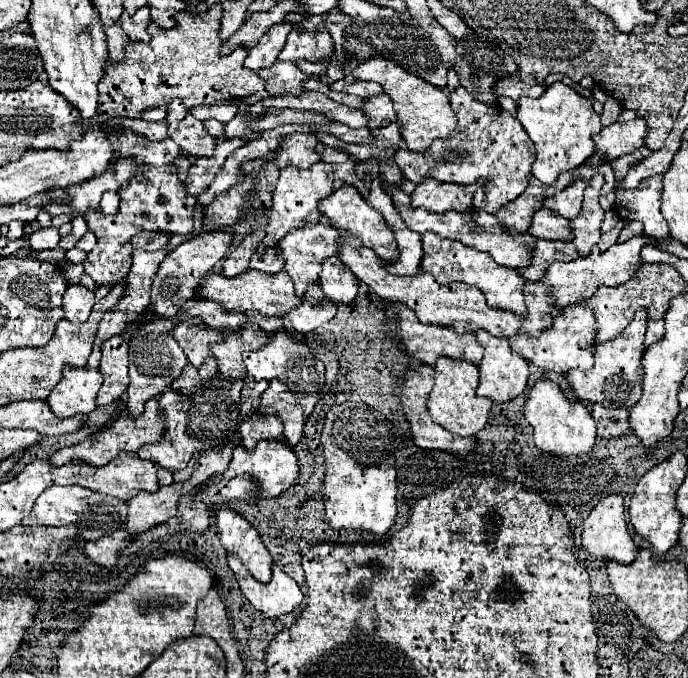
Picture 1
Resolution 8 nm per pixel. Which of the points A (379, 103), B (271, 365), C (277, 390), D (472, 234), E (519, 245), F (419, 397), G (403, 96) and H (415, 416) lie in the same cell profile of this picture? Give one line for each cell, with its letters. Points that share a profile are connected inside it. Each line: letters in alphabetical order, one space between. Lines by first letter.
A
B
C
D E
F H
G

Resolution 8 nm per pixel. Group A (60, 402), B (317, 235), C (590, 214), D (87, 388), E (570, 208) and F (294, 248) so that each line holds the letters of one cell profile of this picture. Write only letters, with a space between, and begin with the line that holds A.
A D
B F
C
E

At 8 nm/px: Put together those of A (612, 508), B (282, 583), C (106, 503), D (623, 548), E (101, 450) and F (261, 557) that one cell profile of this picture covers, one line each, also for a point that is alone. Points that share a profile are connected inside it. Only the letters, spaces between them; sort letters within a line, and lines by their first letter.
A D
B
C
E
F

